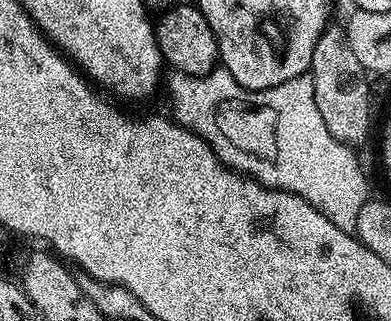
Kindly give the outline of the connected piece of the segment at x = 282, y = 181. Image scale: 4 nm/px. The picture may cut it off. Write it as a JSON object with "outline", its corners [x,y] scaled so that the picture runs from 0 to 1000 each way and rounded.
{"outline":[[[555,206],[524,237],[440,224],[432,240],[425,274],[430,262],[430,312],[440,321],[442,349],[437,358],[453,386],[522,433],[573,514],[685,586],[708,586],[793,629],[793,642],[844,679],[854,704],[880,723],[908,726],[916,667],[946,617],[941,561],[921,526],[918,492],[900,477],[908,470],[887,449],[867,449],[854,417],[834,405],[834,380],[824,380],[824,355],[813,355],[813,318],[803,318],[795,234],[742,243],[742,255],[721,255],[721,268],[691,268],[657,287],[609,268],[609,255],[598,255],[593,234],[570,206]]]}

